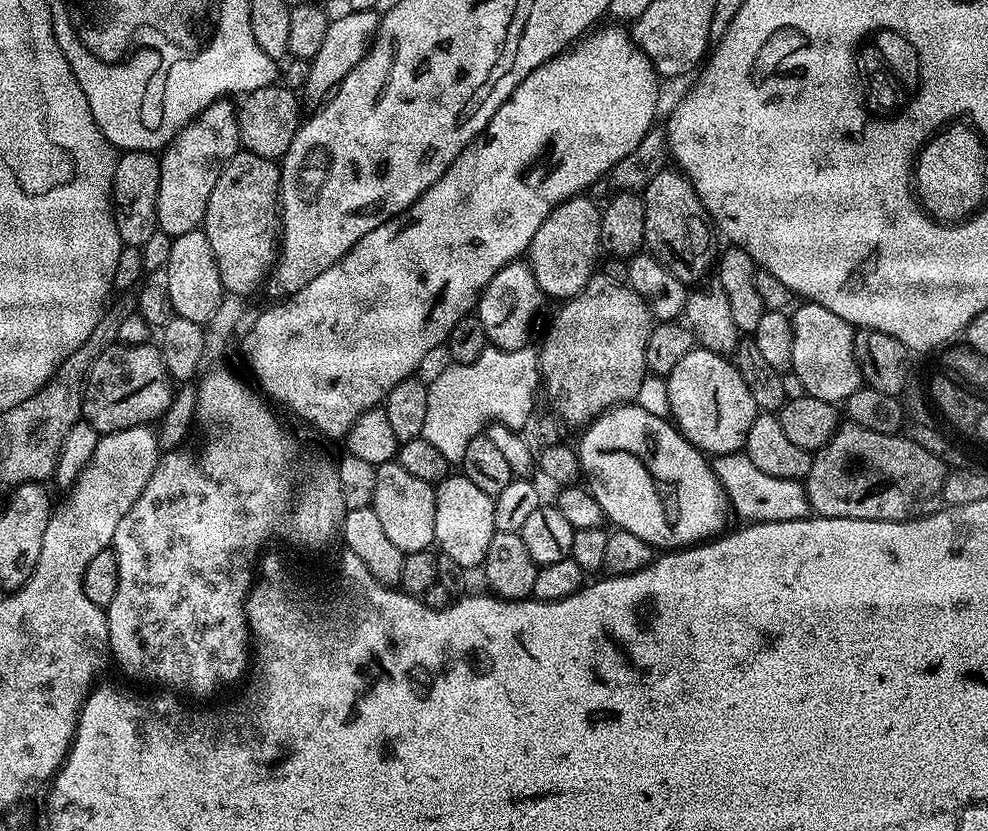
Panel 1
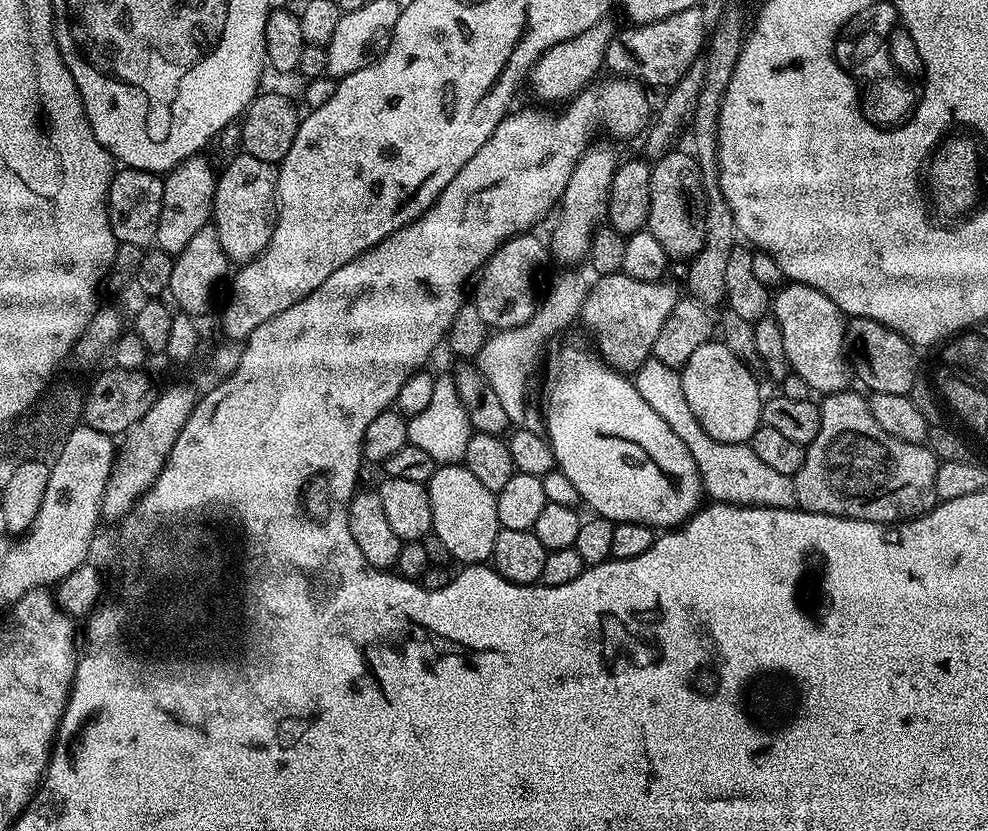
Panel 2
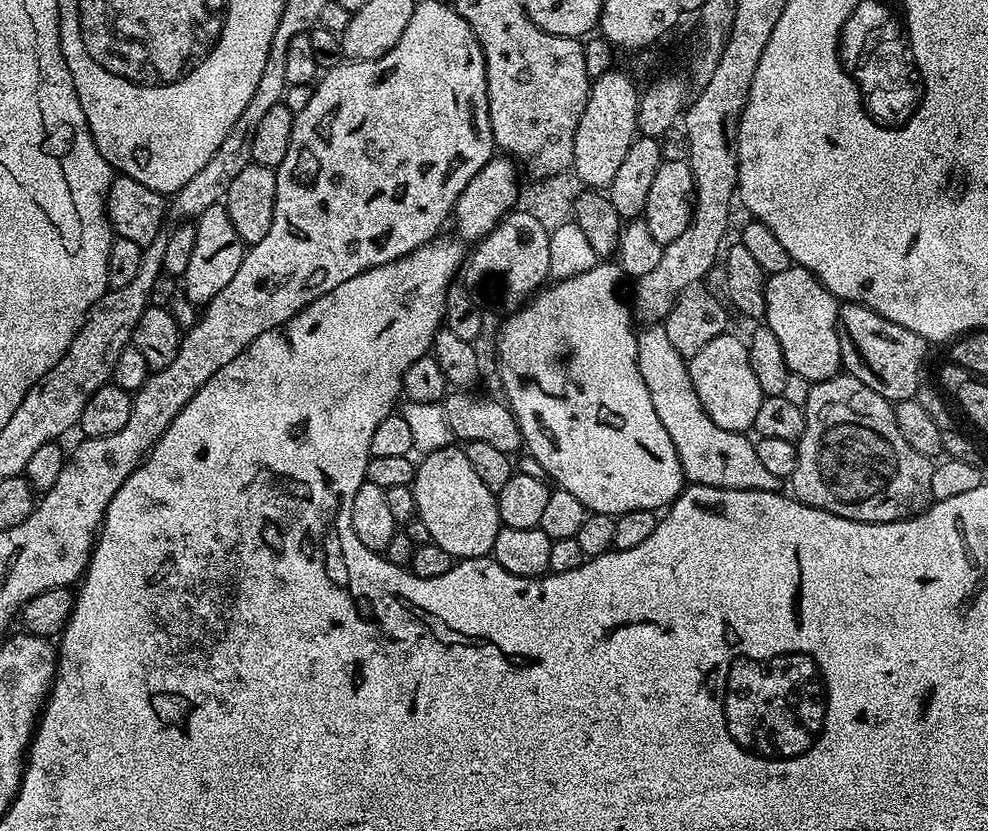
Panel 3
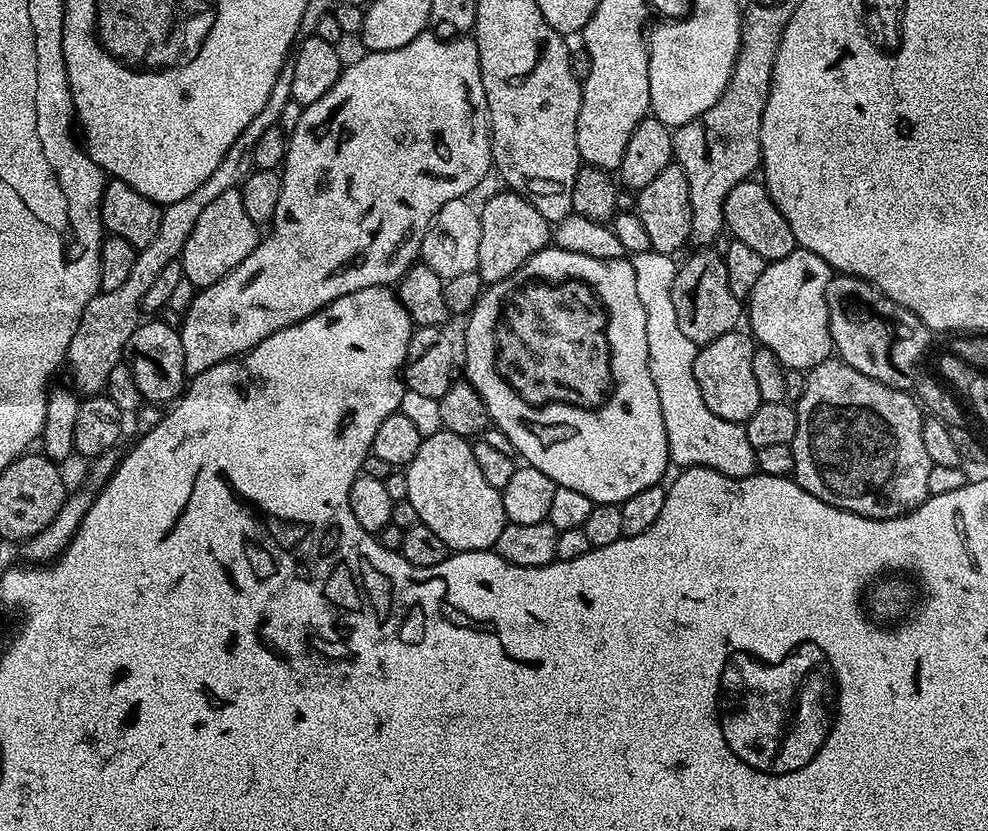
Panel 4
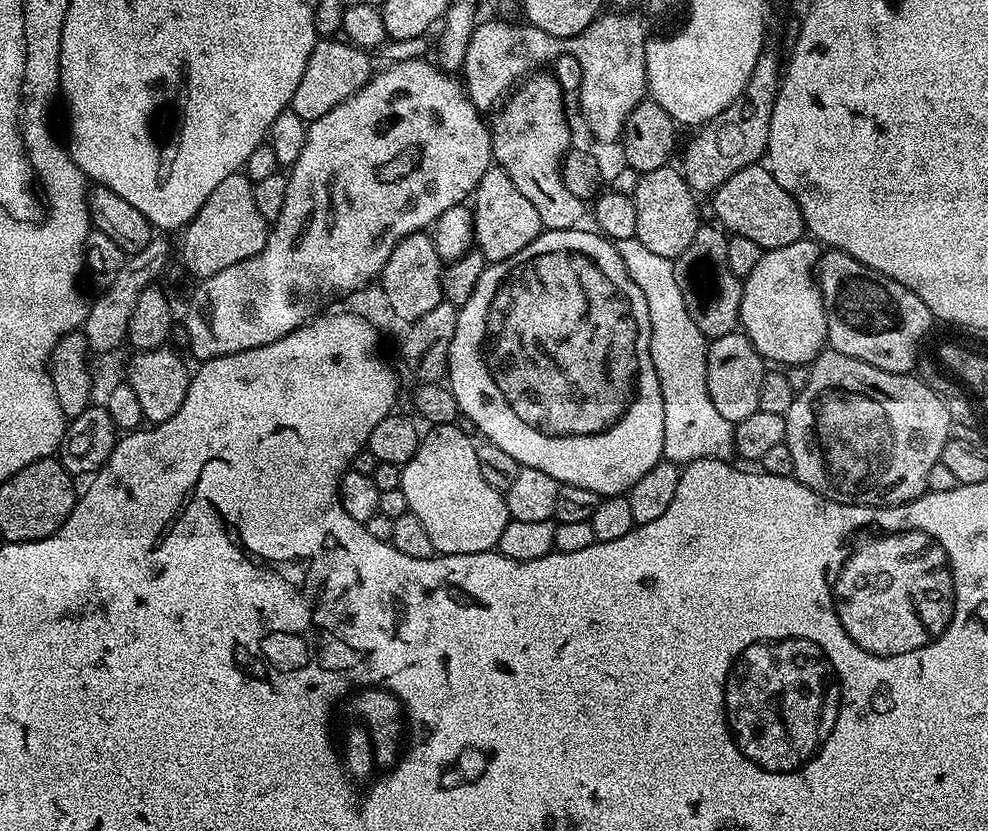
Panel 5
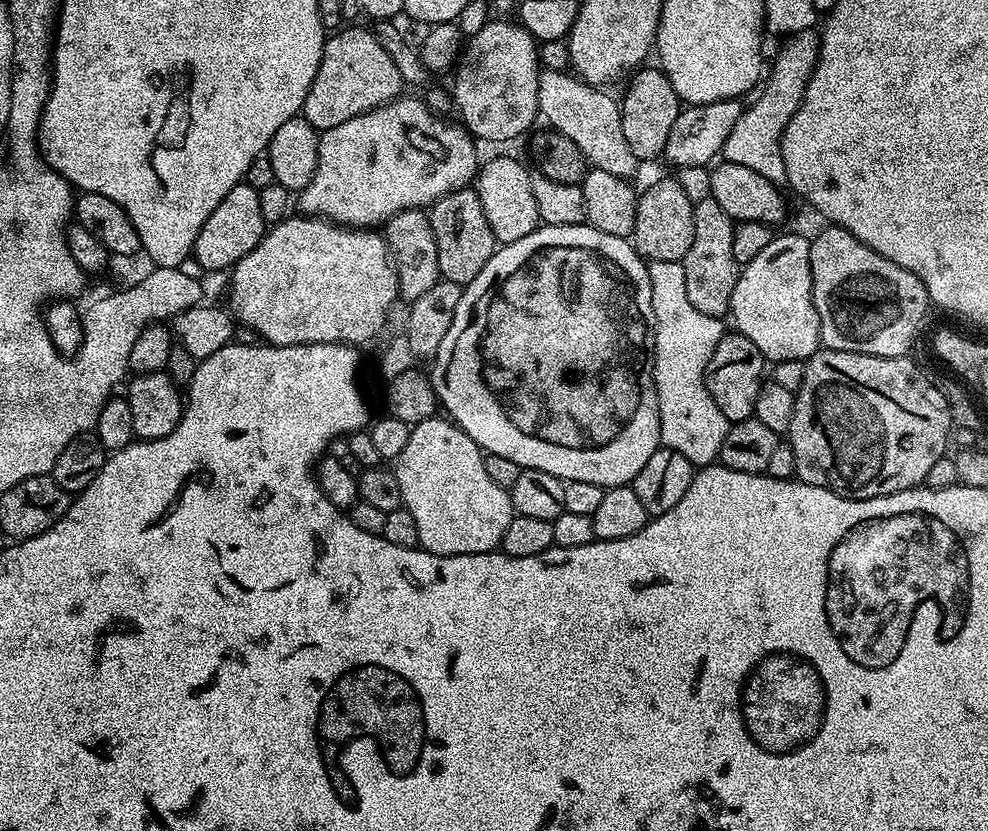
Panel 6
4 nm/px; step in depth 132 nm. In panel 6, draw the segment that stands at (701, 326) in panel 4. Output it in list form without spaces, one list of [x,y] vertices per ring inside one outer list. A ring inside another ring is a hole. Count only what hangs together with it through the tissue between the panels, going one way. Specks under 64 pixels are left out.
[[[714,199],[698,201],[694,204],[694,242],[683,258],[686,274],[686,298],[702,314],[729,315],[732,307],[734,286],[740,277],[741,265],[734,258],[734,230],[736,224]]]

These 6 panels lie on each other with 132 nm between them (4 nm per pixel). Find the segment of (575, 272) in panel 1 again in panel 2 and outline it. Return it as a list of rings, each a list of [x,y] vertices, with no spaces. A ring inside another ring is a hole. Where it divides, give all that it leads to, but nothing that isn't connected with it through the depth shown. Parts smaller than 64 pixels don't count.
[[[593,146],[584,153],[581,160],[576,163],[574,174],[570,174],[570,182],[566,182],[566,190],[560,195],[558,212],[560,217],[556,220],[556,225],[552,228],[552,244],[550,240],[550,252],[553,257],[557,256],[564,264],[576,264],[579,260],[583,261],[590,250],[592,236],[597,230],[598,225],[608,215],[608,199],[610,198],[610,182],[614,178],[618,167],[618,159],[608,148]]]

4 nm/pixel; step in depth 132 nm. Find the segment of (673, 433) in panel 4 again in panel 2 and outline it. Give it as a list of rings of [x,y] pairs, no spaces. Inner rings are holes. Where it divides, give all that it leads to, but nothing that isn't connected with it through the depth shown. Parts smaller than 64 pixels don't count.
[[[649,358],[634,373],[634,383],[638,394],[651,406],[654,414],[682,438],[682,446],[690,450],[690,458],[694,458],[694,466],[700,471],[700,483],[703,491],[712,495],[711,499],[718,504],[738,504],[745,508],[796,508],[796,481],[786,474],[778,474],[766,462],[754,454],[751,443],[727,444],[710,438],[698,426],[698,418],[690,414],[690,406],[686,406],[686,398],[682,394],[680,373],[675,368],[666,366],[666,362],[658,362]]]

